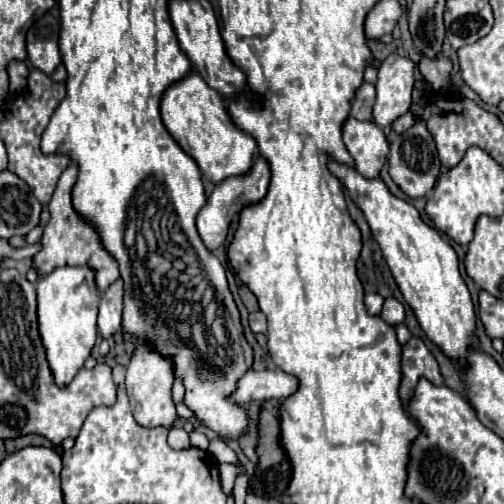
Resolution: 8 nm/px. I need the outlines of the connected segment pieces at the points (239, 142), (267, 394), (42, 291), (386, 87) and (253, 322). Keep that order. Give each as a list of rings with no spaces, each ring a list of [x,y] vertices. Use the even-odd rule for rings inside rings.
[[[191,68],[191,72],[183,80],[173,82],[163,92],[161,118],[169,134],[197,162],[201,174],[213,184],[219,184],[229,176],[245,174],[251,168],[253,156],[257,152],[255,140],[233,124],[219,92],[207,86],[207,82],[199,76],[199,72],[195,72],[195,68]]]
[[[247,370],[243,378],[237,380],[231,400],[239,406],[247,406],[253,400],[285,398],[297,390],[297,380],[281,370]]]
[[[57,268],[55,272],[51,272],[51,276],[45,276],[37,282],[39,332],[57,386],[69,384],[73,376],[79,372],[79,368],[83,368],[83,362],[89,358],[97,340],[97,328],[95,328],[97,308],[99,308],[99,292],[95,292],[95,272],[91,272],[91,268]]]
[[[389,54],[381,68],[377,88],[377,100],[373,106],[373,122],[387,126],[395,118],[403,116],[411,108],[411,92],[415,86],[415,64],[407,56]]]
[[[263,312],[249,314],[249,328],[251,328],[255,334],[259,334],[259,332],[263,332],[263,334],[265,334],[265,330],[267,330],[267,320],[265,320],[265,314],[263,314]]]

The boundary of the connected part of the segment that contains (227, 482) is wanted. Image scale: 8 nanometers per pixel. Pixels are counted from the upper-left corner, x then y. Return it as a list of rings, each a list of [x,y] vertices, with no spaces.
[[[229,464],[219,465],[220,484],[226,496],[233,496],[233,486],[237,472],[239,472],[239,468],[235,468],[235,466],[229,466]]]

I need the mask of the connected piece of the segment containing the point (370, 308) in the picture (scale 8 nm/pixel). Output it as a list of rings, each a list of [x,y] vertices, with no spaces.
[[[367,294],[365,296],[365,306],[367,306],[367,312],[369,314],[379,314],[381,308],[383,308],[383,296],[381,294]]]

